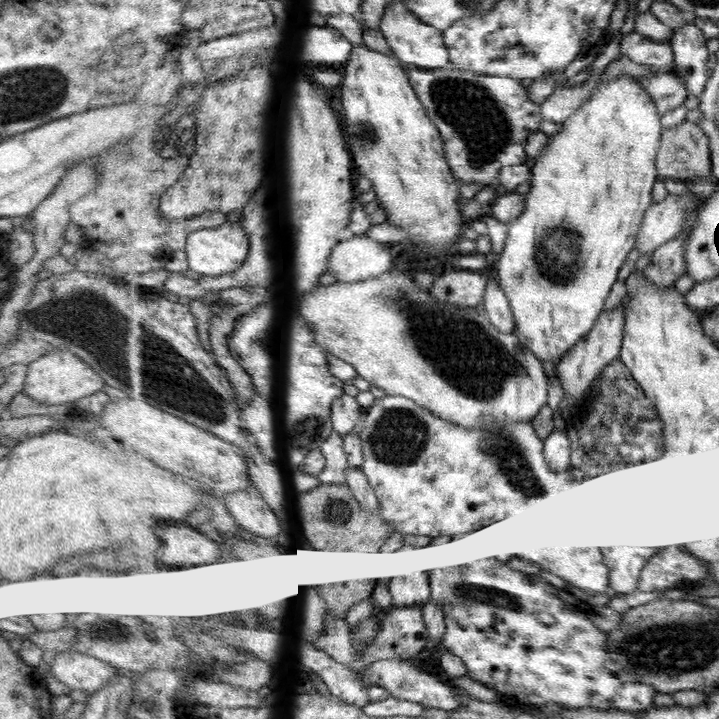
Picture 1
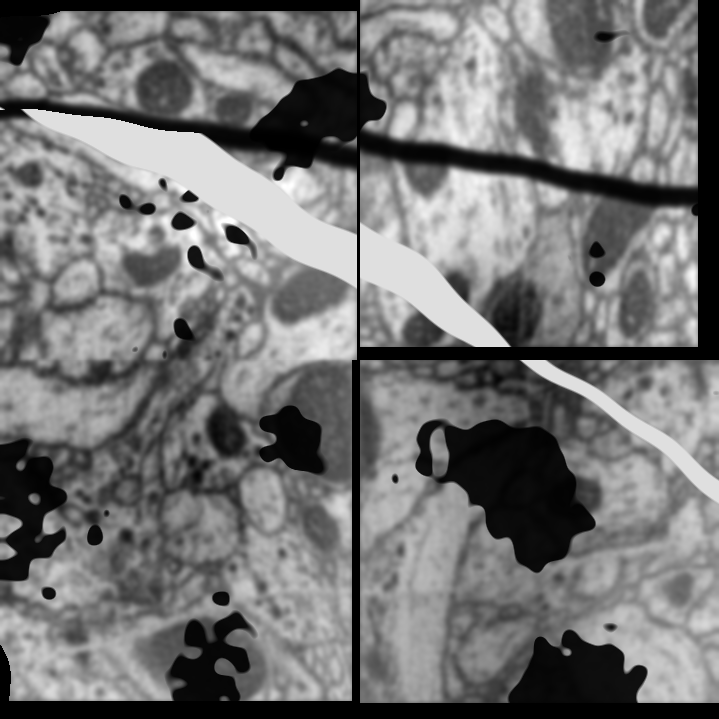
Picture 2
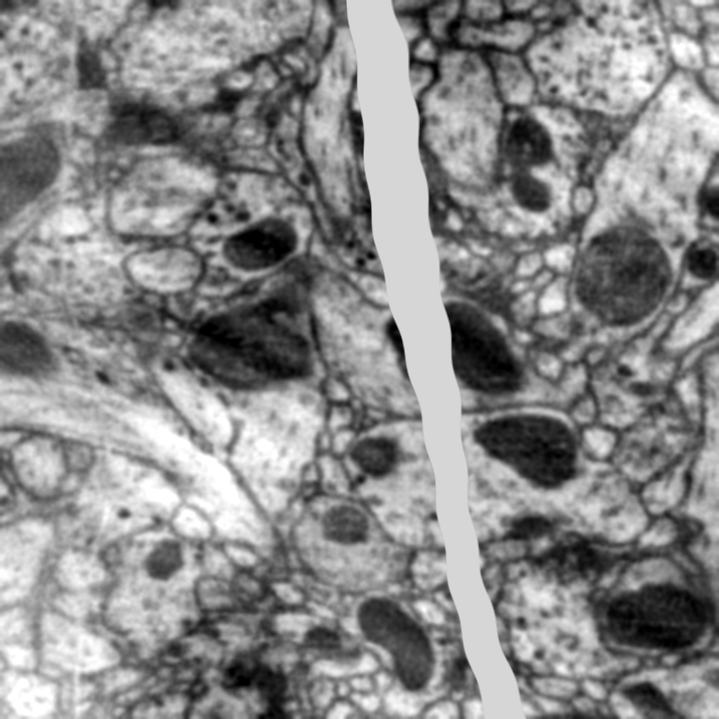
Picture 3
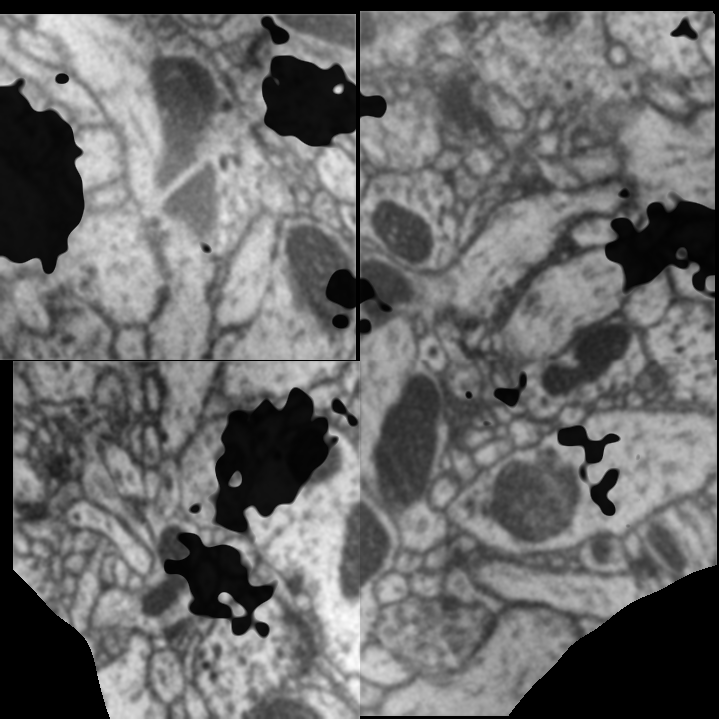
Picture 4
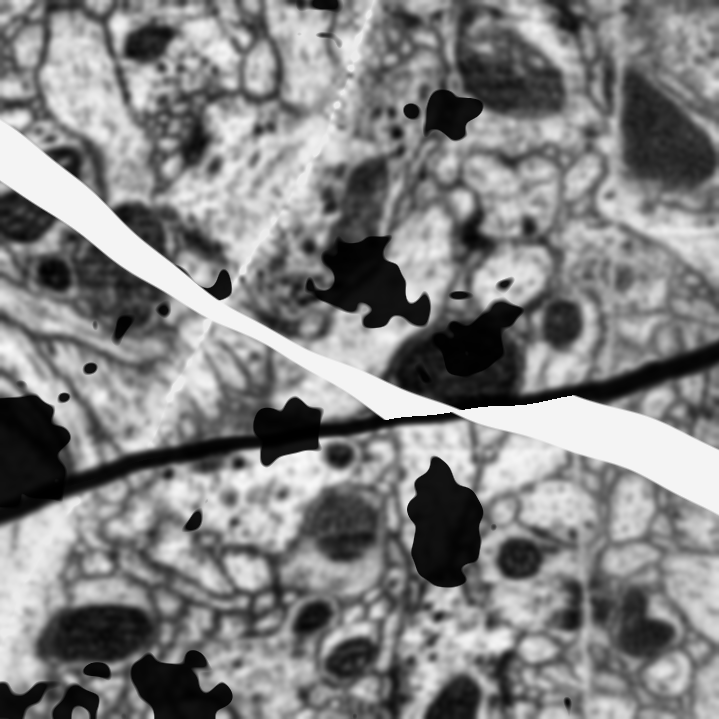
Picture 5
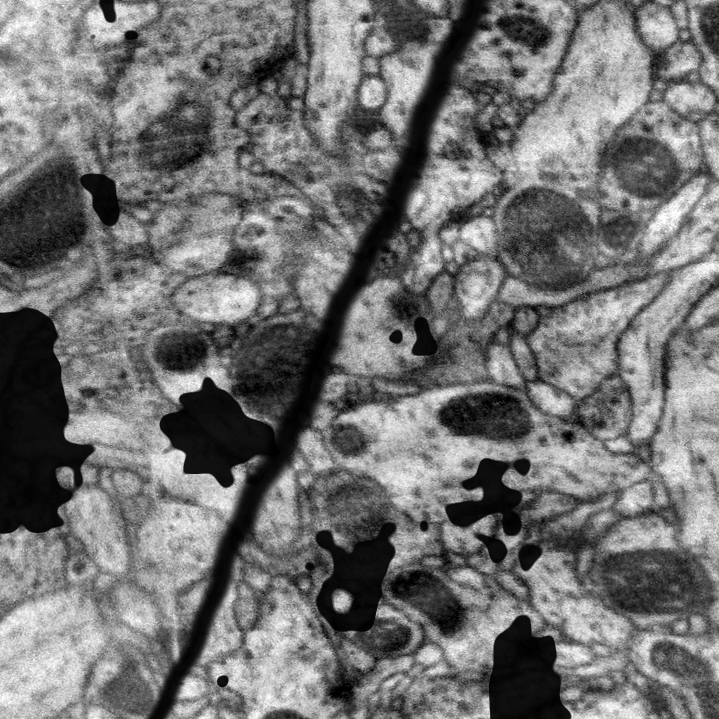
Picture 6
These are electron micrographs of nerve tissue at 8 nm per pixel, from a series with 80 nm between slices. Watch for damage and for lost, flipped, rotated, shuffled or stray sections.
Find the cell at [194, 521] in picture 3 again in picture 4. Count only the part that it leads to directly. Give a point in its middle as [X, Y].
[129, 349]

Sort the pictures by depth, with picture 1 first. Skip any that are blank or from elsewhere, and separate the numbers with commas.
1, 4, 3, 2, 6, 5

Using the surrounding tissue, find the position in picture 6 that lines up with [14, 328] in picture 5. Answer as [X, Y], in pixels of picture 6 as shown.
[675, 273]

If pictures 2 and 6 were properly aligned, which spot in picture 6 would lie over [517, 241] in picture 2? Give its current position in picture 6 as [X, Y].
[407, 502]

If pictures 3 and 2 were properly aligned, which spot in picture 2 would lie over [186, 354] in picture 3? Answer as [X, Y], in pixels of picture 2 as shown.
[340, 488]

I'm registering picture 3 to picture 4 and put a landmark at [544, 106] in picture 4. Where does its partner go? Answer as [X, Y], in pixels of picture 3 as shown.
[242, 52]

